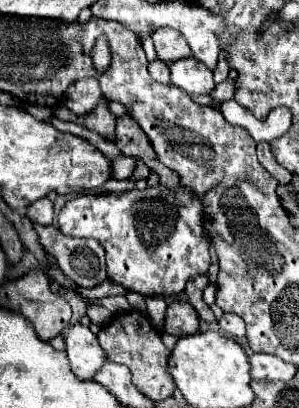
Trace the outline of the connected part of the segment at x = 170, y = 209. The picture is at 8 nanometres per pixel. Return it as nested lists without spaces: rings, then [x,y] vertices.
[[[128,190],[128,192],[108,192],[108,194],[80,194],[72,200],[68,200],[64,204],[64,208],[60,210],[60,216],[58,216],[58,226],[60,226],[60,232],[66,234],[66,236],[72,236],[72,238],[94,238],[102,244],[102,248],[106,250],[106,264],[108,264],[108,280],[124,286],[126,290],[130,292],[138,292],[138,294],[144,294],[144,296],[162,296],[162,298],[172,298],[180,292],[184,292],[184,286],[190,278],[194,276],[200,276],[200,274],[206,274],[208,272],[208,266],[210,266],[210,254],[208,254],[208,248],[212,244],[210,236],[208,236],[208,230],[204,226],[204,204],[194,196],[192,200],[182,200],[182,202],[168,202],[164,198],[166,192],[160,192],[156,198],[152,198],[146,190]]]

